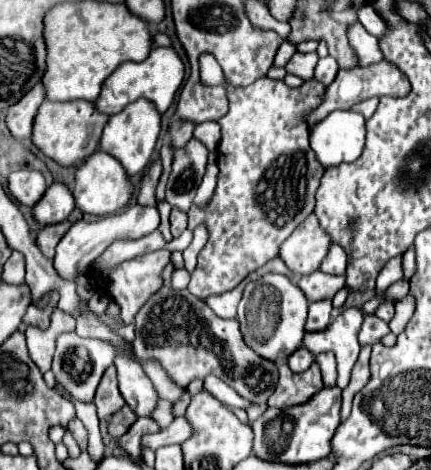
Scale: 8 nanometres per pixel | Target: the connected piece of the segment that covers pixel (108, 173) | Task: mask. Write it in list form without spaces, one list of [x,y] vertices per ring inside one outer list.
[[[95,151],[75,173],[75,185],[73,185],[75,205],[77,205],[77,209],[81,209],[83,213],[89,213],[89,215],[105,217],[105,215],[113,215],[117,211],[127,209],[127,205],[133,197],[133,191],[135,191],[135,187],[129,179],[127,171],[121,167],[121,163],[113,155],[107,155],[105,151]]]

